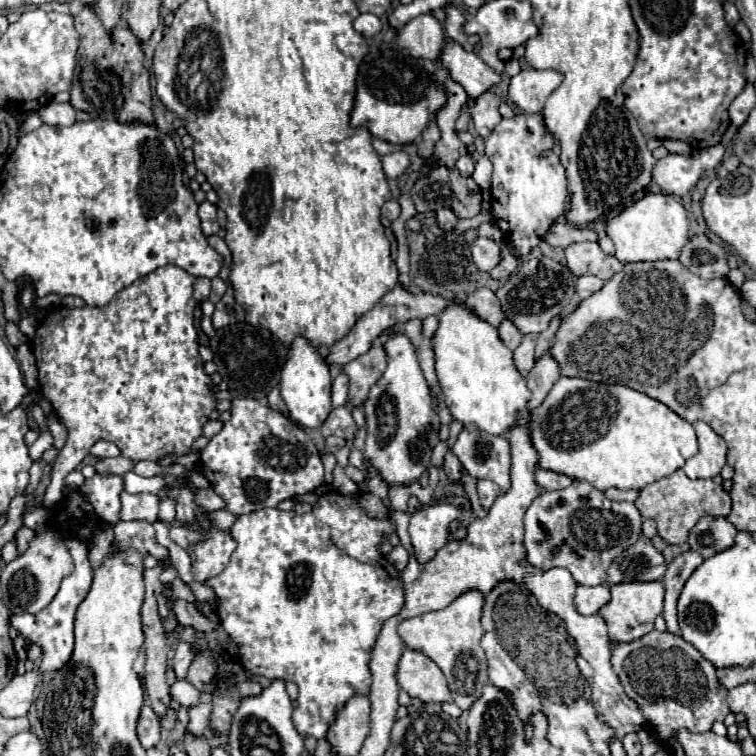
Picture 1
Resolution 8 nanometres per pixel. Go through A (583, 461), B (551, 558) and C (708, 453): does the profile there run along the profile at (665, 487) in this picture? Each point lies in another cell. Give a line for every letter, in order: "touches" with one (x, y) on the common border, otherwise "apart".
A: touches (661, 478)
B: touches (638, 510)
C: touches (695, 478)

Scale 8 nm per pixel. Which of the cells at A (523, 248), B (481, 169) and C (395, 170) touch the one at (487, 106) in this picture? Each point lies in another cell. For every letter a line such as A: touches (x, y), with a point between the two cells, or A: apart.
A: touches (493, 128)
B: apart
C: apart

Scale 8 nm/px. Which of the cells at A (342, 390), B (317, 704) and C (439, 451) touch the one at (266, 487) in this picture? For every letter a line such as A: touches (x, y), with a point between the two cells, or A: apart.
A: apart
B: touches (257, 510)
C: apart

